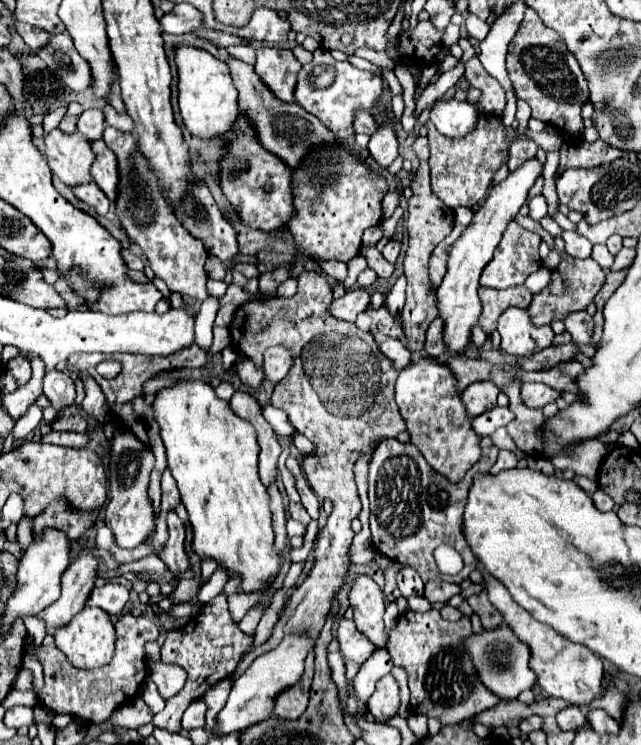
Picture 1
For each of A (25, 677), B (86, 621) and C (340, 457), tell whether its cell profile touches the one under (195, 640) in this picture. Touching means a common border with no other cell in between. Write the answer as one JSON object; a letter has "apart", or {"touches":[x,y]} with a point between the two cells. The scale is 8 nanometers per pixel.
{"A":"apart","B":"apart","C":{"touches":[236,665]}}

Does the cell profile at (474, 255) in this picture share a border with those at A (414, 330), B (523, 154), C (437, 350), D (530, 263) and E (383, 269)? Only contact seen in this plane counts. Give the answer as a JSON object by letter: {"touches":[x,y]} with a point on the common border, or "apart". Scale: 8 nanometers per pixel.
{"A":{"touches":[436,302]},"B":{"touches":[523,164]},"C":{"touches":[441,334]},"D":{"touches":[493,252]},"E":"apart"}

